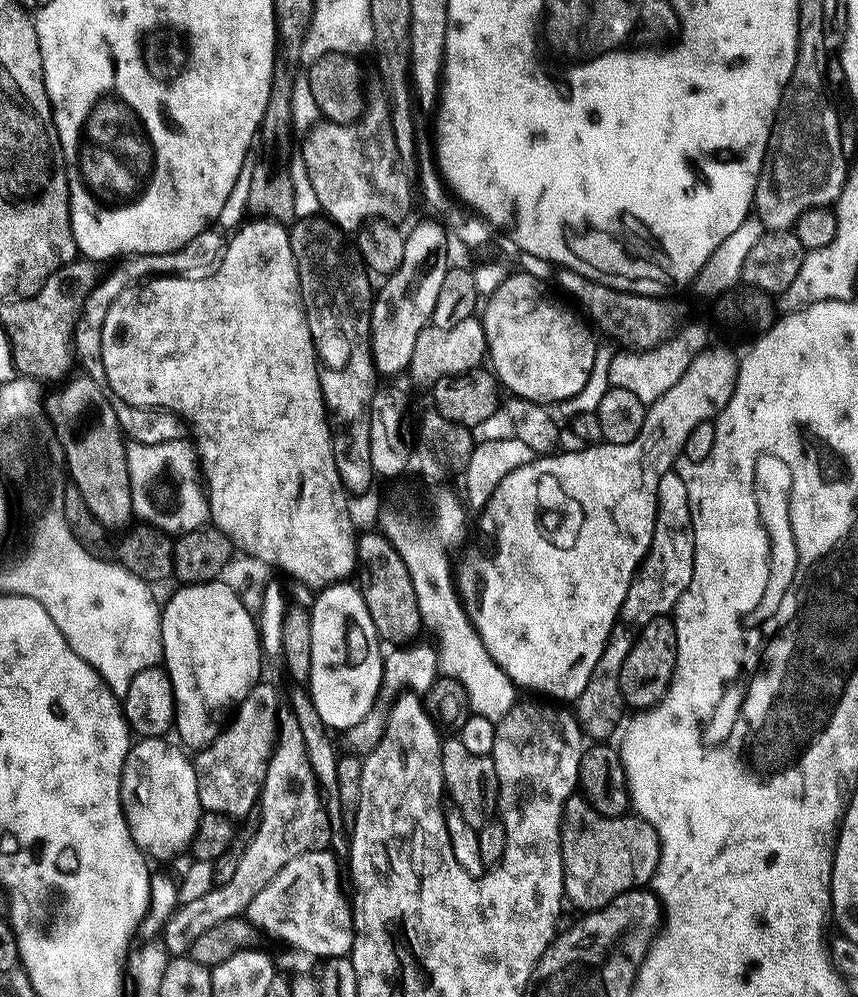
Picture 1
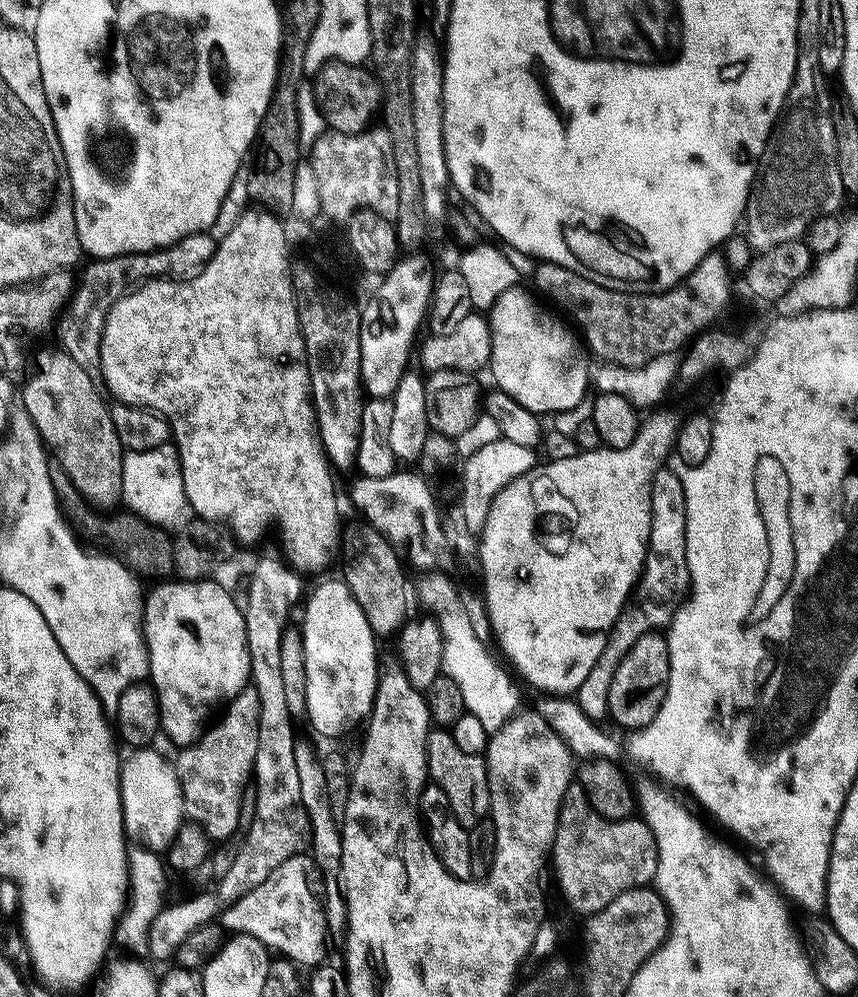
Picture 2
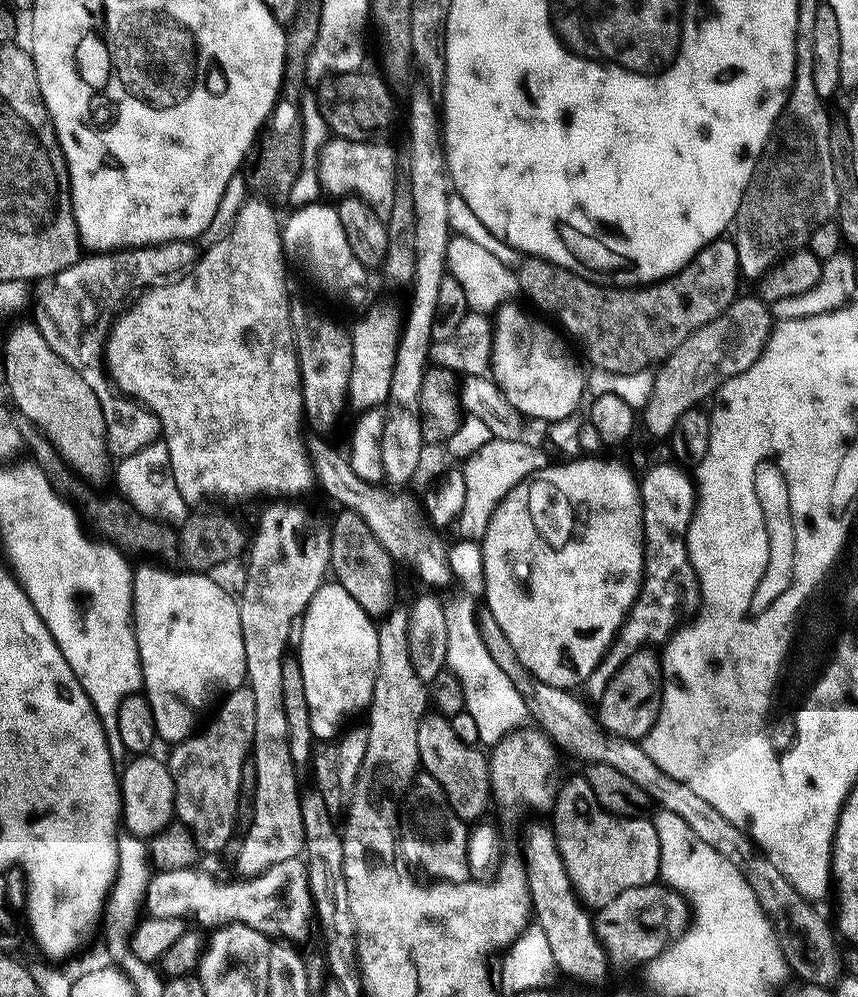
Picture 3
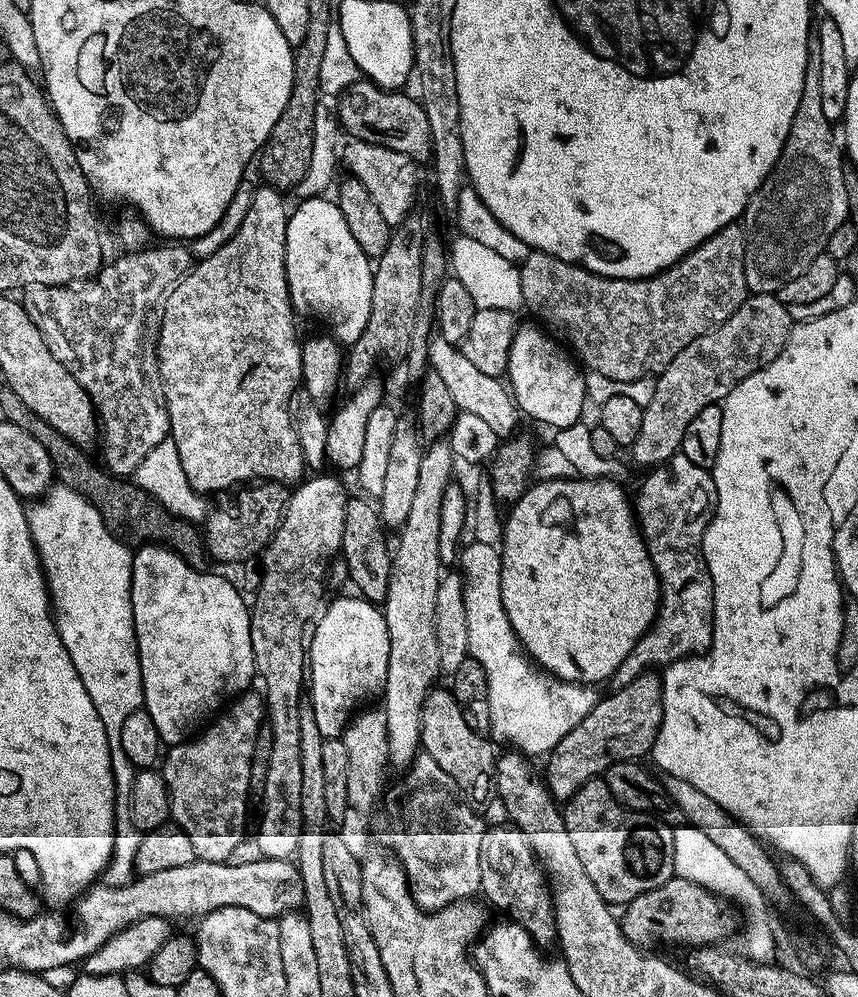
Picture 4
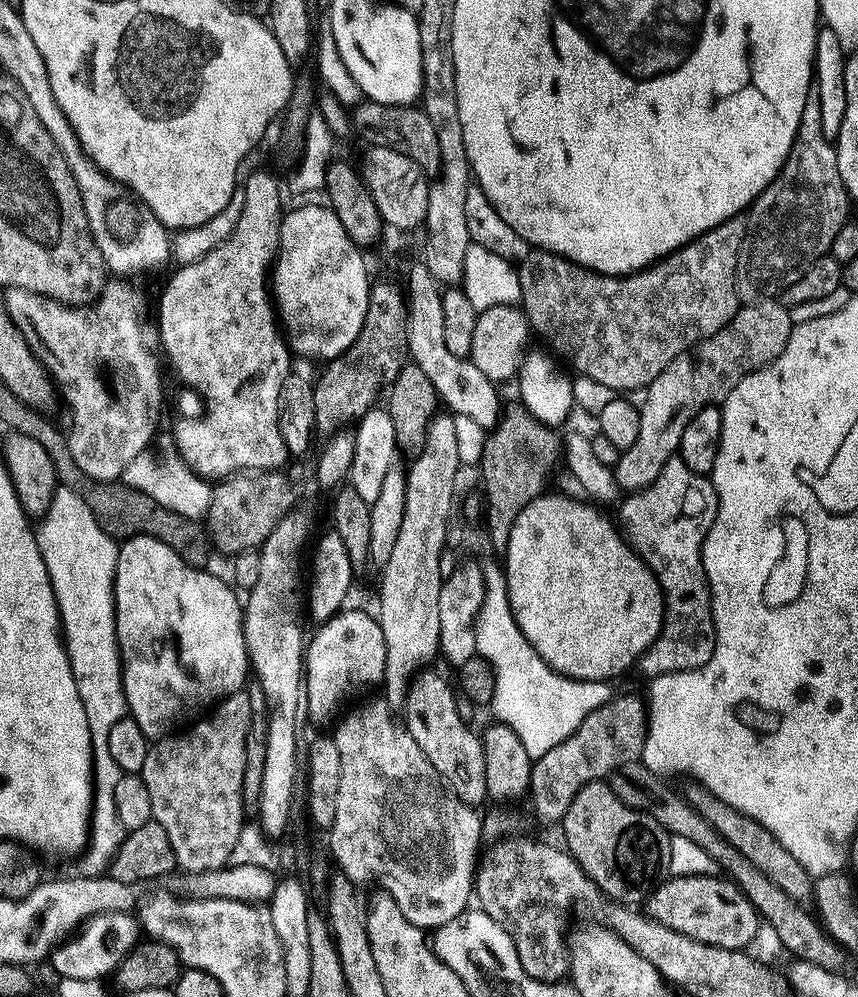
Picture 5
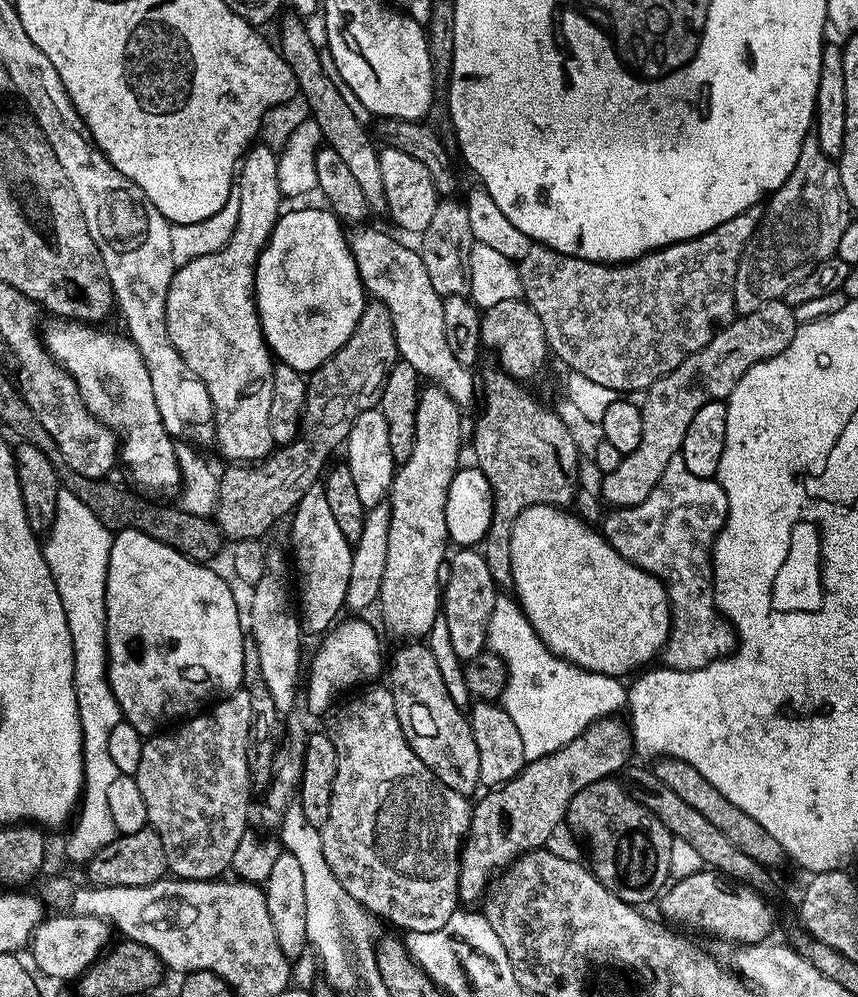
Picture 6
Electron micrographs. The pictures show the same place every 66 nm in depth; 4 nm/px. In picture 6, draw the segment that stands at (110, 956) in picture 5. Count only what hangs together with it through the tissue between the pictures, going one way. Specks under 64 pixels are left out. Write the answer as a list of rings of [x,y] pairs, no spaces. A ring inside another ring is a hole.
[[[52,914],[49,915],[43,923],[36,927],[30,941],[30,953],[32,952],[32,960],[35,971],[41,977],[49,976],[52,980],[72,980],[84,975],[97,960],[100,959],[102,953],[109,947],[108,932],[110,926],[102,918],[94,918],[93,916],[74,916],[71,914]]]

